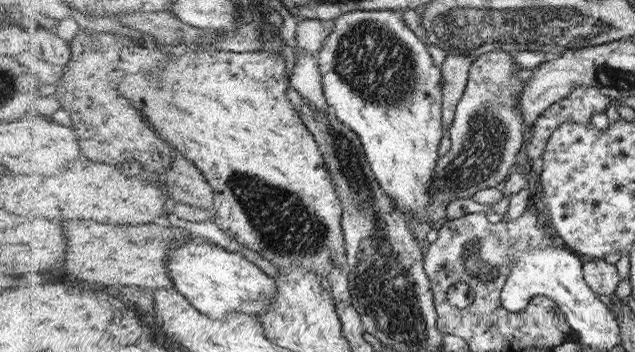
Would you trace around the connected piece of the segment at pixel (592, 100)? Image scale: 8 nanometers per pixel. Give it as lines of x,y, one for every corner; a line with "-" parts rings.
576,87
569,96
548,107
532,125
523,153
532,161
545,153
551,134
562,123
591,124
591,116
605,112
609,99
591,87

